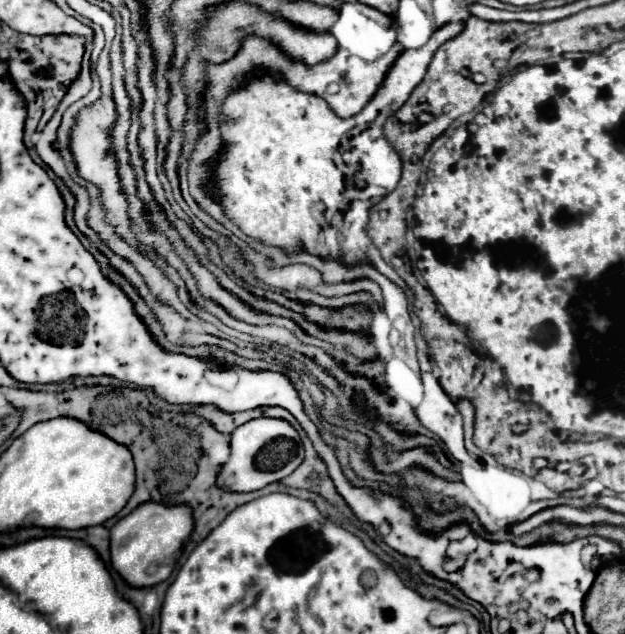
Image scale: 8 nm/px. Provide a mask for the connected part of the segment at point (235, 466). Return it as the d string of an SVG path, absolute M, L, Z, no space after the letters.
M255 418L239 426L231 434L231 458L219 470L219 486L235 492L253 492L265 488L271 482L283 480L289 476L305 458L305 448L297 430L279 418Z

